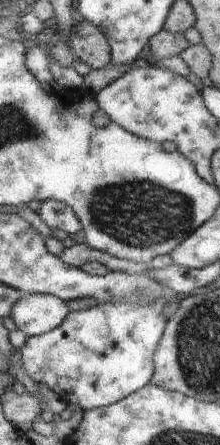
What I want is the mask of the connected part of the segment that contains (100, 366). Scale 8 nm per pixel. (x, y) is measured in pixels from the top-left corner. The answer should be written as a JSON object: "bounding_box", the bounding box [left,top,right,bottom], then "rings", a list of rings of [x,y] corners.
{"bounding_box":[22,302,169,411],"rings":[[[109,302],[92,309],[72,311],[61,328],[29,339],[29,343],[22,348],[23,369],[37,383],[48,384],[56,393],[75,395],[83,411],[105,408],[124,401],[153,382],[153,357],[169,319],[164,313],[164,306],[159,303],[143,306],[131,302]]]}

